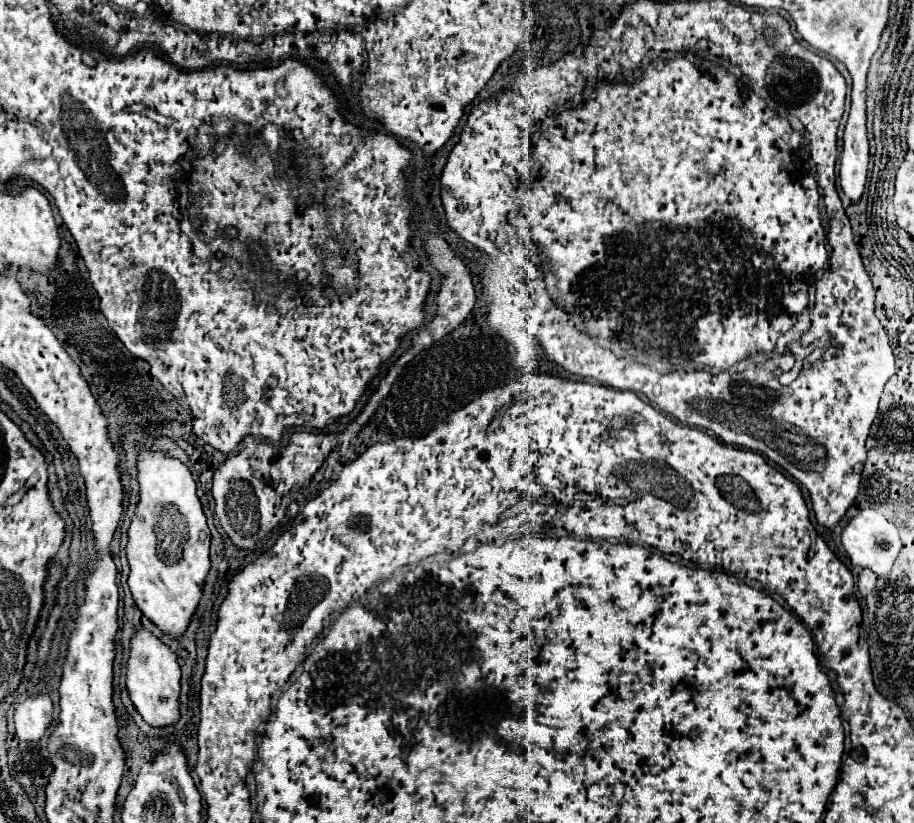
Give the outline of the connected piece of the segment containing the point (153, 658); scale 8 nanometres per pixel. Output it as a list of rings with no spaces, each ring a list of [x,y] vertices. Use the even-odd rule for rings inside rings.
[[[140,629],[132,635],[132,649],[126,673],[130,699],[142,719],[158,729],[176,725],[180,719],[180,665],[176,655],[152,633]]]

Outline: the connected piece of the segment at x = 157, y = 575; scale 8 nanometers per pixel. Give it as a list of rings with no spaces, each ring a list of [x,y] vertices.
[[[140,449],[138,455],[138,481],[140,481],[140,505],[136,517],[128,529],[128,563],[130,577],[128,585],[138,609],[170,639],[180,639],[196,613],[198,601],[202,599],[202,587],[210,571],[210,529],[206,525],[206,515],[202,503],[196,495],[196,483],[184,463],[166,457],[162,453],[152,453]]]

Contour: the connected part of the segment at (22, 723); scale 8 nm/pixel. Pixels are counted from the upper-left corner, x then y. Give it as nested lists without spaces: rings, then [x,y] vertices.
[[[36,695],[20,703],[14,713],[18,739],[38,743],[52,723],[52,713],[54,709],[48,695]]]

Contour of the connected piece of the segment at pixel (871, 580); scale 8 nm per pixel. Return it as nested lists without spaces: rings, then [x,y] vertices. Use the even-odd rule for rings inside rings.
[[[860,571],[858,573],[858,591],[860,591],[860,595],[866,599],[872,593],[874,587],[876,587],[876,575],[872,571]]]

